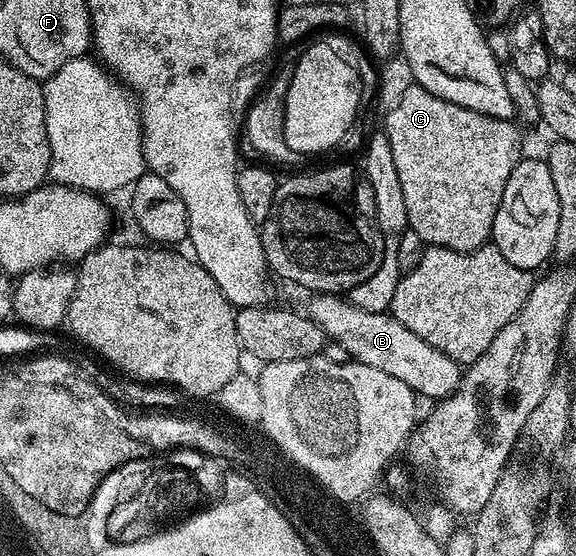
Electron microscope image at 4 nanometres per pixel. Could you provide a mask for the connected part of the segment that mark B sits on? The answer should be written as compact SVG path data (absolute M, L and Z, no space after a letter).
M317 293L311 299L313 301L309 303L308 309L306 308L306 316L314 323L318 323L318 327L322 327L322 331L331 340L341 344L349 352L351 360L362 363L366 367L378 367L378 371L386 371L386 375L394 375L402 379L406 387L410 387L413 393L421 398L443 399L459 389L462 366L454 359L450 359L450 355L438 351L438 347L430 347L426 339L418 339L418 335L414 335L410 327L398 323L398 319L392 316L391 312L362 311L362 307L353 305L351 300L334 293Z

